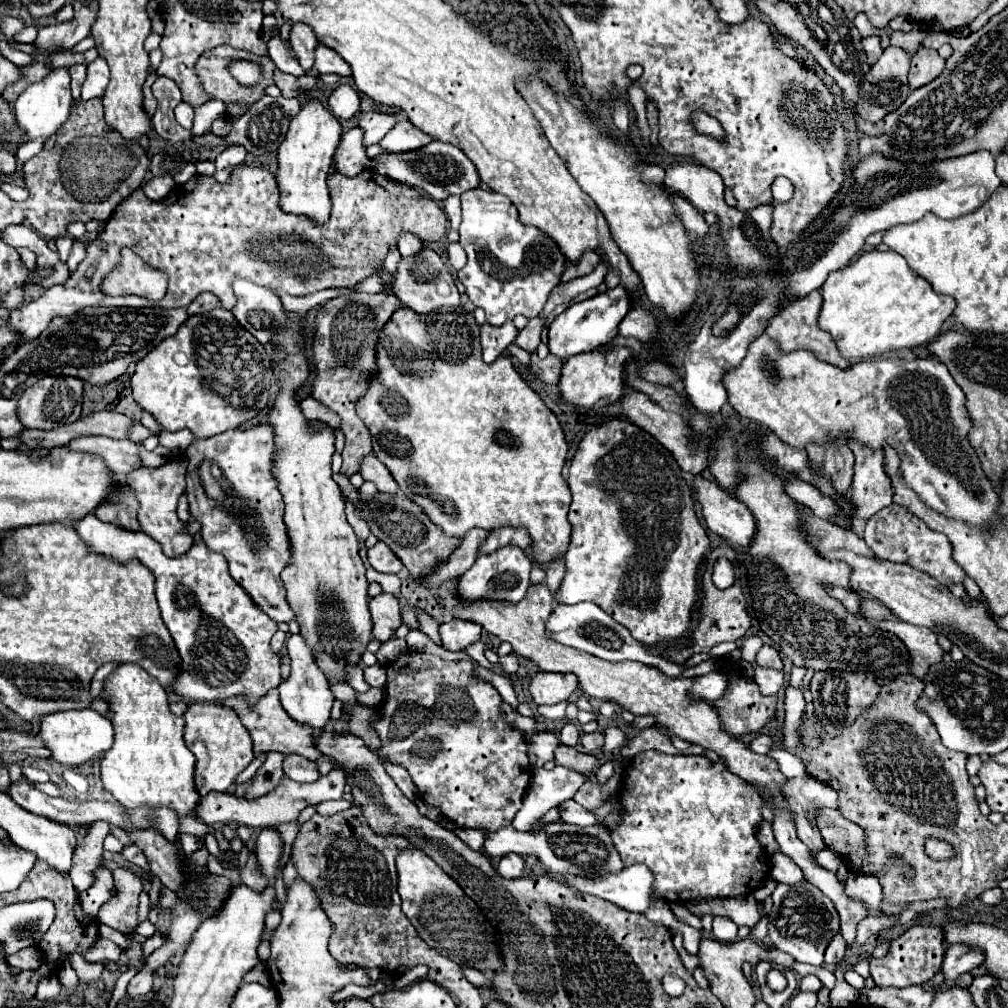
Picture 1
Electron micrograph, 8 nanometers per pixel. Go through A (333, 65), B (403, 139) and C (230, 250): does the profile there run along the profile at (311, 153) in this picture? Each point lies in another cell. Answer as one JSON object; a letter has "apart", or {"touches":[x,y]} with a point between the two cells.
{"A":"apart","B":"apart","C":{"touches":[303,215]}}

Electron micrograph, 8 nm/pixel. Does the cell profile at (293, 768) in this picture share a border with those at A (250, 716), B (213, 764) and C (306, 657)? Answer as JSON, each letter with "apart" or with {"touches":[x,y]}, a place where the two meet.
{"A":{"touches":[302,756]},"B":"apart","C":"apart"}

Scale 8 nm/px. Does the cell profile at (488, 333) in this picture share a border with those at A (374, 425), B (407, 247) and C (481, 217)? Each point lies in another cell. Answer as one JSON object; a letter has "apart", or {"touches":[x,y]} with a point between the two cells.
{"A":{"touches":[481,349]},"B":"apart","C":{"touches":[498,325]}}

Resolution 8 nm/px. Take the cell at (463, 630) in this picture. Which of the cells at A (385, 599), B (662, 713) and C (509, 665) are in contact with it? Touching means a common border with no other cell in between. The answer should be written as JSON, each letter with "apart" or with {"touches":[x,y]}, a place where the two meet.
{"A":"apart","B":{"touches":[467,620]},"C":"apart"}

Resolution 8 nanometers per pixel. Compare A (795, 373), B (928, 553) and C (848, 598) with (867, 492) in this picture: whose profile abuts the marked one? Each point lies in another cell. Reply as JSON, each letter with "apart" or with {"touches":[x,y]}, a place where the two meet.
{"A":{"touches":[865,443]},"B":{"touches":[879,510]},"C":"apart"}

